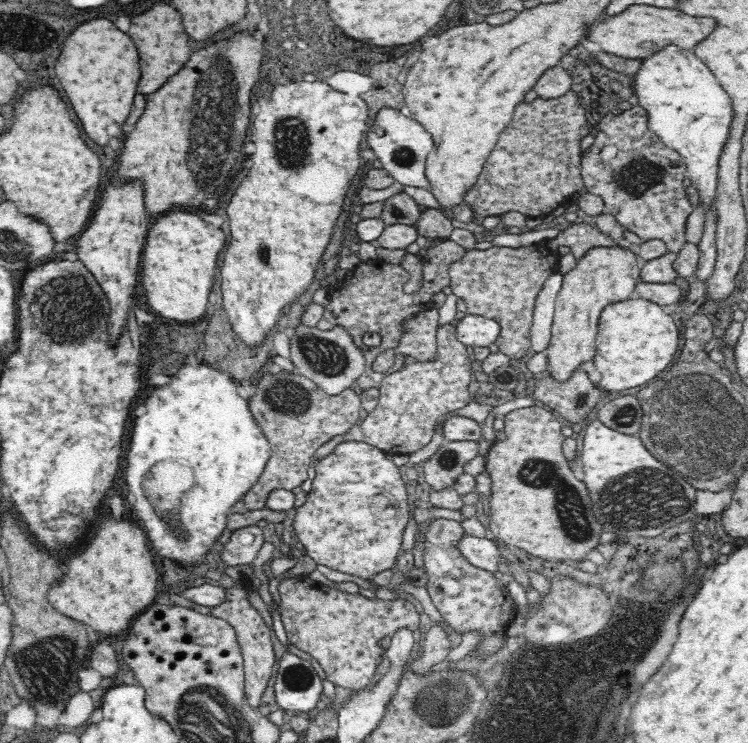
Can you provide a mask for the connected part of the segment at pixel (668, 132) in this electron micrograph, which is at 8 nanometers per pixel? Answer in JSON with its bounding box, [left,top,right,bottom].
[633,45,732,216]

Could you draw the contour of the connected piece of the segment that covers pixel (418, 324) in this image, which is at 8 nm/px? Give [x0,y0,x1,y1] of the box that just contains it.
[398,309,438,361]

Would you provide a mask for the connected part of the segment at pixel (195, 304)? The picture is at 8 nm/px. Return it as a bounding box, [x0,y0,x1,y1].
[140,210,224,320]

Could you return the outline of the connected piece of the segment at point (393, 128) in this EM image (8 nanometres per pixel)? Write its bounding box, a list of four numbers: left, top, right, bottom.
[365,106,433,192]

